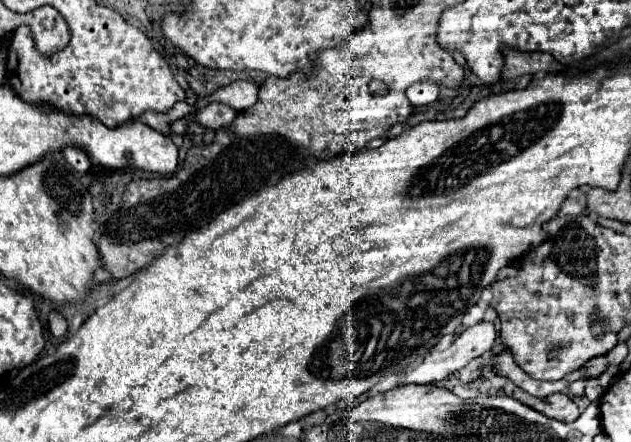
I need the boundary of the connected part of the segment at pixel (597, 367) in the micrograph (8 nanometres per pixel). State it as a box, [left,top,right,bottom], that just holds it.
[585,357,607,377]

